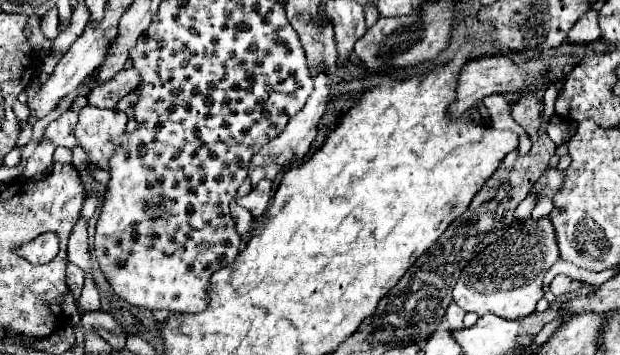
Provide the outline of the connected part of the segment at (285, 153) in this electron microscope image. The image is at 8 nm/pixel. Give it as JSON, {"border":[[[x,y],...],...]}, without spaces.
{"border":[[[321,71],[319,75],[315,75],[315,79],[313,79],[315,89],[313,89],[313,93],[309,95],[305,107],[303,107],[301,111],[297,111],[297,113],[289,119],[287,127],[285,127],[275,139],[271,139],[265,147],[261,147],[261,151],[259,151],[257,155],[253,155],[251,165],[249,165],[249,179],[251,179],[251,185],[253,185],[253,187],[257,187],[257,183],[259,183],[261,179],[271,179],[271,181],[273,181],[279,173],[283,173],[283,171],[289,169],[289,167],[299,165],[299,163],[305,159],[305,155],[309,153],[311,143],[313,143],[313,139],[315,139],[315,135],[317,135],[317,123],[319,123],[319,119],[323,117],[323,113],[327,111],[327,103],[329,103],[329,99],[331,99],[331,91],[329,91],[327,83],[329,83],[329,79],[327,79],[327,75],[325,75],[323,71]]]}

